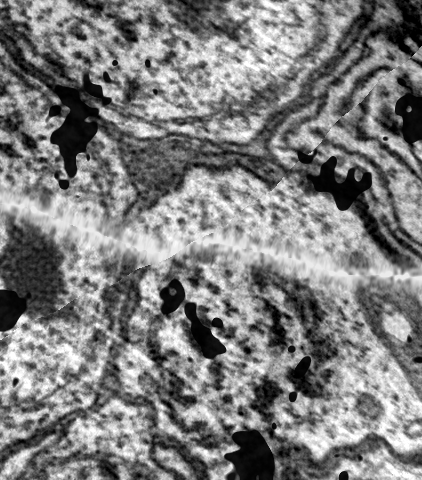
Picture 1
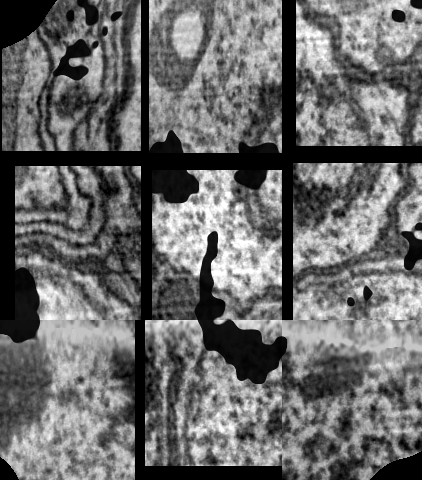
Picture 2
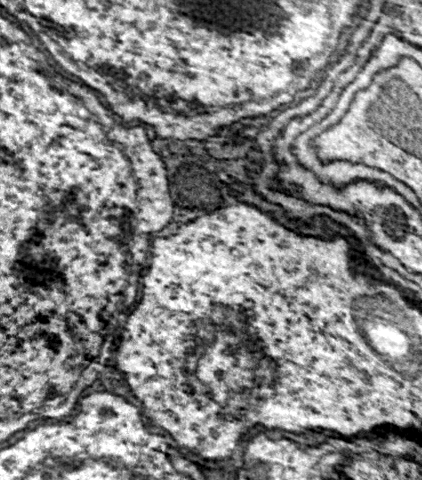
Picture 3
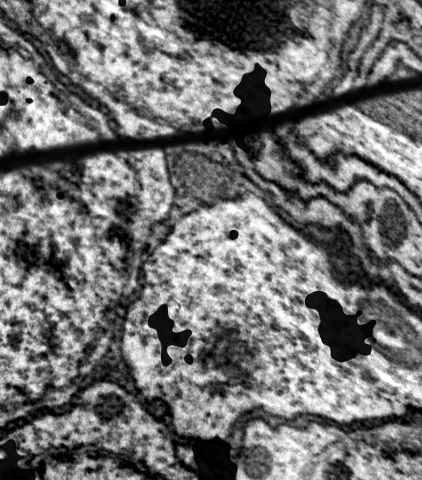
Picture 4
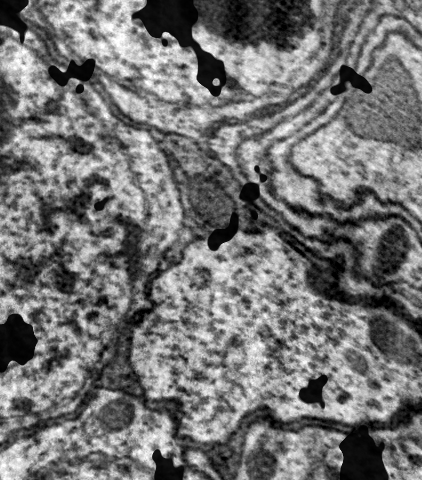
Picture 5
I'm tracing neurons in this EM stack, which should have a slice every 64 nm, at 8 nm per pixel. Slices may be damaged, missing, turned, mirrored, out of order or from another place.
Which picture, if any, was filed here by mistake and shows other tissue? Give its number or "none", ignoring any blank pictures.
none

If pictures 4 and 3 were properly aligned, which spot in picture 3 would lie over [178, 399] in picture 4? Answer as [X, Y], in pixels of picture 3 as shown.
[180, 406]

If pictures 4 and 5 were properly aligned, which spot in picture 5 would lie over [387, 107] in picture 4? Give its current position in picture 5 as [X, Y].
[393, 128]

